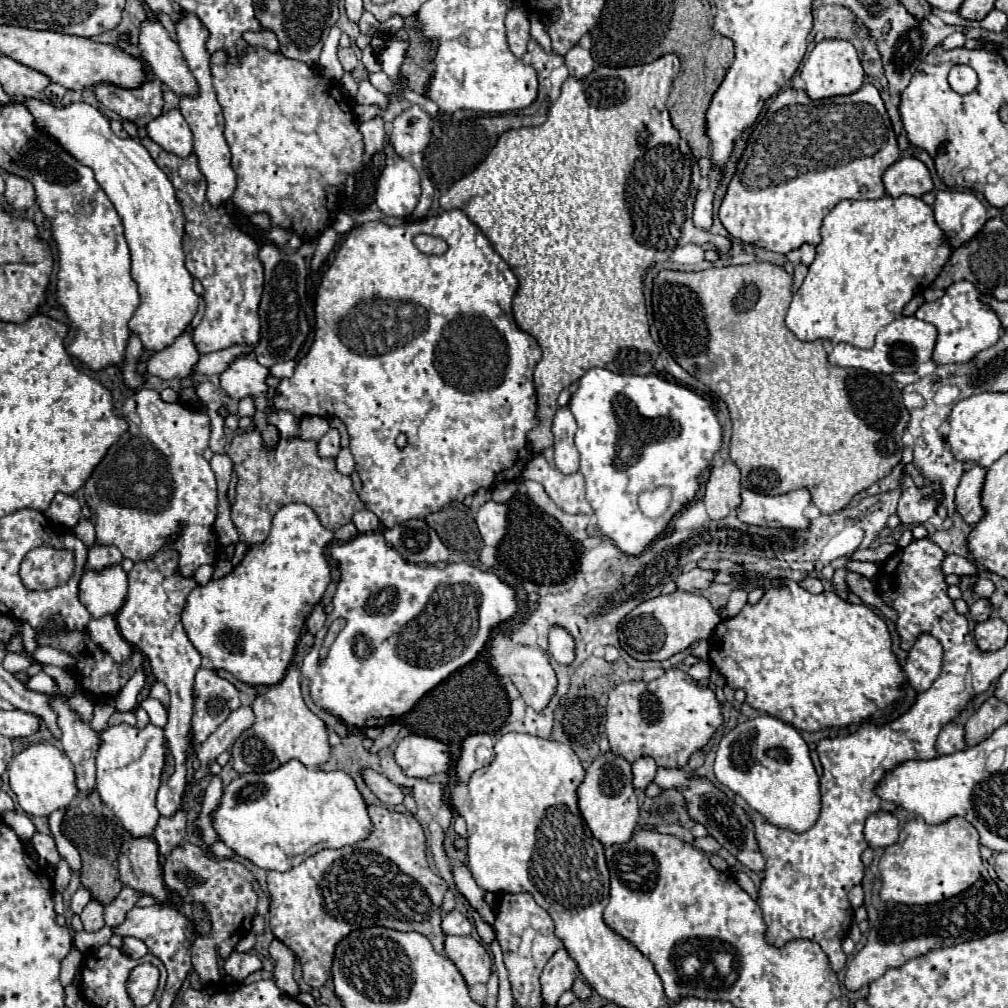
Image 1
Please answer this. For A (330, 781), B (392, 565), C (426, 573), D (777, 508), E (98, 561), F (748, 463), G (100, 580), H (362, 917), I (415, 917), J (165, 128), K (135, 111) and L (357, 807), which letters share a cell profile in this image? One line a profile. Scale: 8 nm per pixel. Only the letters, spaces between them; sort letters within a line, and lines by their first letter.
A L
B C
D
E
F
G
H I
J
K

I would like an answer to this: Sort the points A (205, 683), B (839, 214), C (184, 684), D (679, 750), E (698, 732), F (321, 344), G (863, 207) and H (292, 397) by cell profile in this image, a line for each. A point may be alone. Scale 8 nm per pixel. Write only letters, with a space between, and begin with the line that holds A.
A
B G
C
D E
F H

